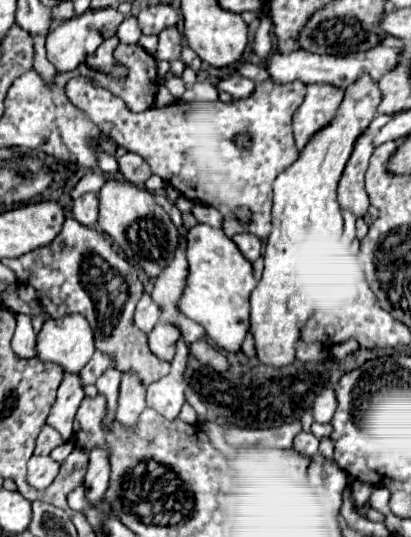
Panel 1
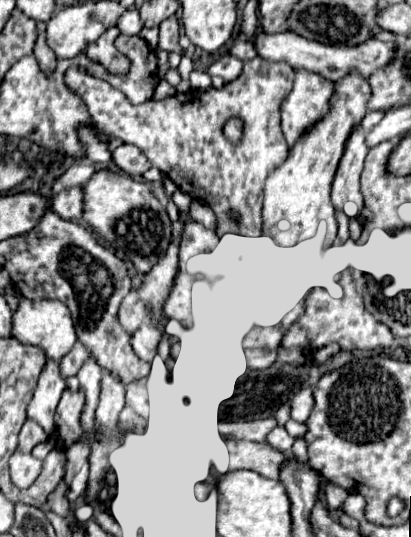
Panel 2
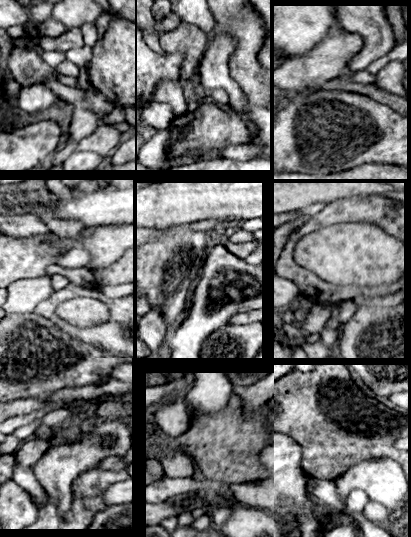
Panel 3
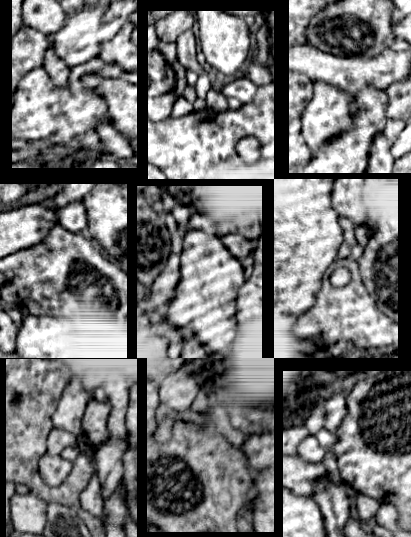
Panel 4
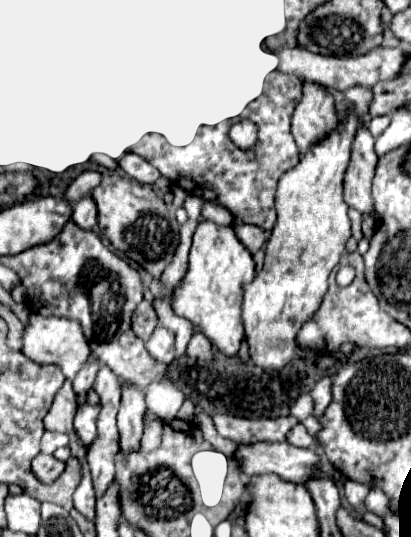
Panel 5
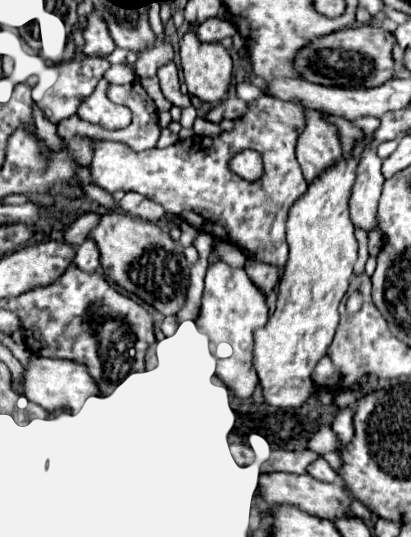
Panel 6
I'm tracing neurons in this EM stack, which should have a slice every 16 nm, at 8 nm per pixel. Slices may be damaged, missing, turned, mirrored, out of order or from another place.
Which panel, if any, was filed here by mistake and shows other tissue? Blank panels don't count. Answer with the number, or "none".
3

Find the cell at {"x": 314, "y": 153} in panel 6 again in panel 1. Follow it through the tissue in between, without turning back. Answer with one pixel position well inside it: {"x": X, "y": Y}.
{"x": 321, "y": 103}

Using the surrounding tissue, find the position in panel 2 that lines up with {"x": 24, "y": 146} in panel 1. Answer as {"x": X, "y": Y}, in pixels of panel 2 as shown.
{"x": 12, "y": 134}

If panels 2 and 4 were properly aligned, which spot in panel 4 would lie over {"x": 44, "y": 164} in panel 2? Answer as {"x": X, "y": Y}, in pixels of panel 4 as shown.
{"x": 70, "y": 163}

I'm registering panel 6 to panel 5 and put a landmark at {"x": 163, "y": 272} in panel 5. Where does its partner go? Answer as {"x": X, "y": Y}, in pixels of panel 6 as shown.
{"x": 176, "y": 314}

